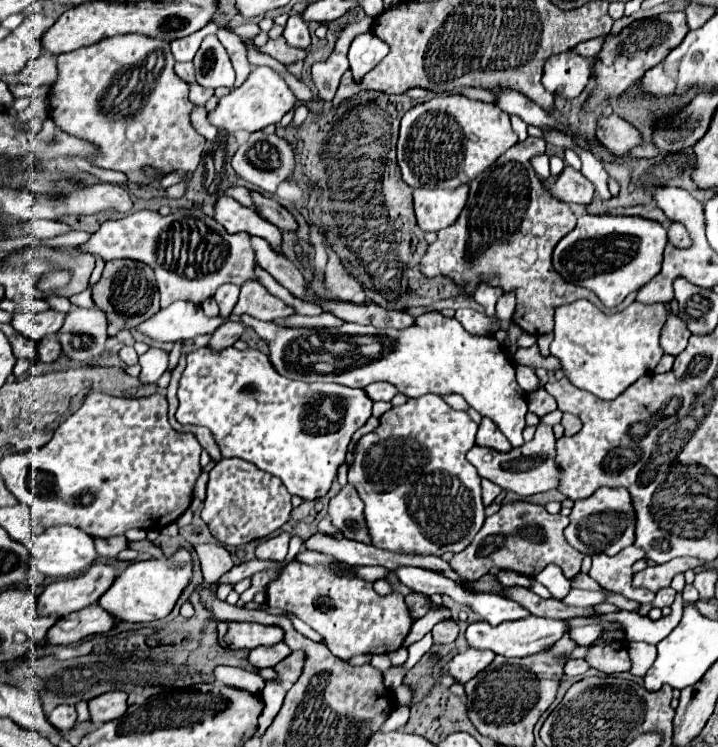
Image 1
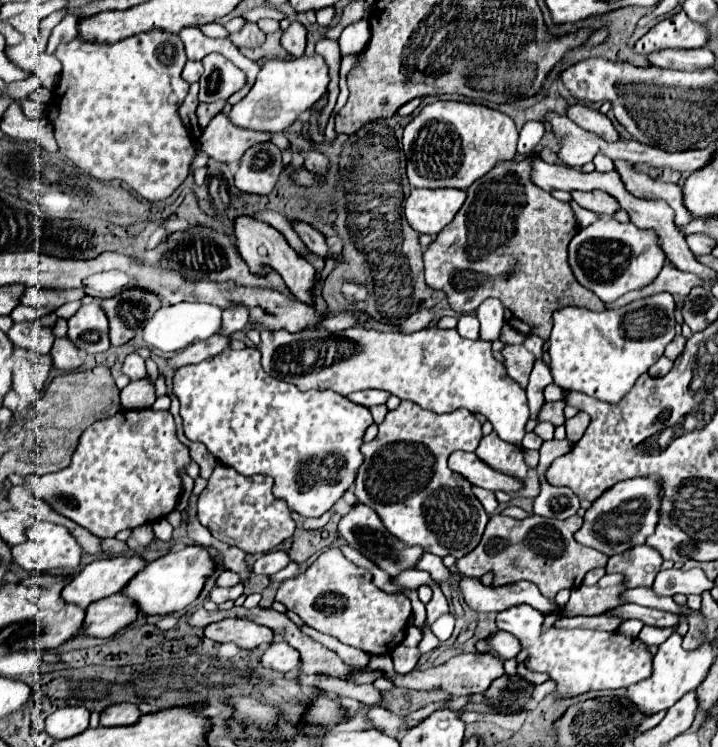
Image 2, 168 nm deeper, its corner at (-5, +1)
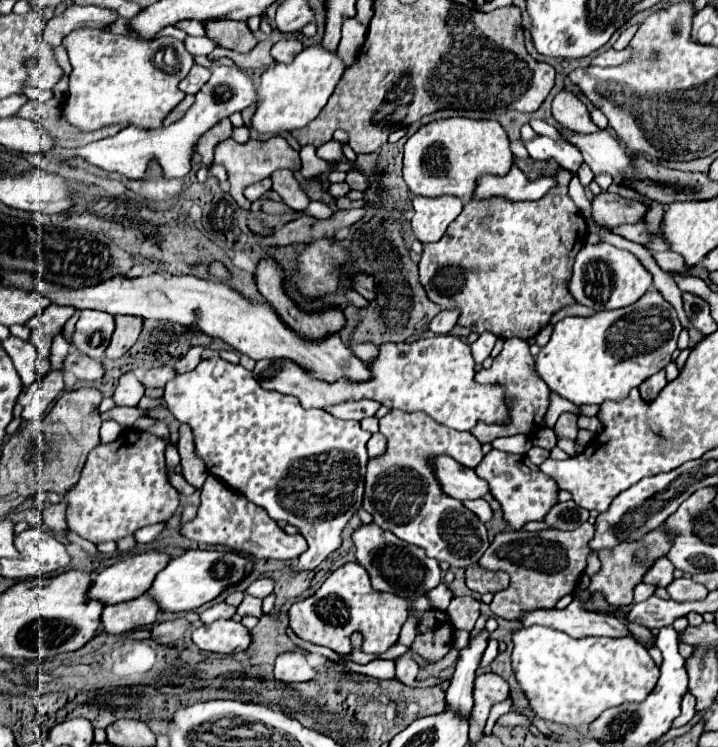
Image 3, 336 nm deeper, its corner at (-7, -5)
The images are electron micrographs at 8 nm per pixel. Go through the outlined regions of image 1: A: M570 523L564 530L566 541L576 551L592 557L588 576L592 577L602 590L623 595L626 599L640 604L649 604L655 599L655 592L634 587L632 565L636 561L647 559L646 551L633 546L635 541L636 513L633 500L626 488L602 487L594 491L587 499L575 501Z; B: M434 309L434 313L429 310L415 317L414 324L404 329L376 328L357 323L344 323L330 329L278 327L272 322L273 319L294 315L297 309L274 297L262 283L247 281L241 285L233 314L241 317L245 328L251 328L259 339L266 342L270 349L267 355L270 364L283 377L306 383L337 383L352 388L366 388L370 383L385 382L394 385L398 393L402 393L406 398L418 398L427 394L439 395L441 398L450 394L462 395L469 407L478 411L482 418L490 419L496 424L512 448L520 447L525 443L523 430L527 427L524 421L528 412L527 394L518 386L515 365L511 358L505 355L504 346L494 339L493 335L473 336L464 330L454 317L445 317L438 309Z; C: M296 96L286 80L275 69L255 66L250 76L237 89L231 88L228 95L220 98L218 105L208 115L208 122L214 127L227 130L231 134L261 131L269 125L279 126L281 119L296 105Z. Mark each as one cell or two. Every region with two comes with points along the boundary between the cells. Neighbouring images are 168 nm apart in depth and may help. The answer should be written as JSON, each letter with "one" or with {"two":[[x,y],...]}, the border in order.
{"A":{"two":[[632,546],[625,546],[612,556],[607,553],[597,552],[592,557]]},"B":{"two":[[241,318],[248,314],[271,322]]},"C":"one"}

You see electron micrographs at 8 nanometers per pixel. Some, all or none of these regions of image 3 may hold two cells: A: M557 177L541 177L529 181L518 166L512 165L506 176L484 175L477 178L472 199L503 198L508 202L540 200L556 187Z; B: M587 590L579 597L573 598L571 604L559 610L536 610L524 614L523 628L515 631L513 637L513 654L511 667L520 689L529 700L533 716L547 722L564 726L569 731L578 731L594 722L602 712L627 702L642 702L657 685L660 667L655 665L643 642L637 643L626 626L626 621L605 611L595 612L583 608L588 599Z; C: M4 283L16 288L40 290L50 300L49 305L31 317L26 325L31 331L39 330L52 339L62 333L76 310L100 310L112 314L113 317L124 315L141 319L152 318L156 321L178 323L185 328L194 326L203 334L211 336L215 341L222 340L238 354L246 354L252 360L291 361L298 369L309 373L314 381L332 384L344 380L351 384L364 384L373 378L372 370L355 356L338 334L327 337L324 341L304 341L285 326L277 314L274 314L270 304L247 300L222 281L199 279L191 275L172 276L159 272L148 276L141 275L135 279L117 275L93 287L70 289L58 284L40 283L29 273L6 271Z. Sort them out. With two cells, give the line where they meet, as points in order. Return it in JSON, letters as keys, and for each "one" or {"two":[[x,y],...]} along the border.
{"A":"one","B":{"two":[[524,627],[533,624],[547,625],[575,638],[587,636],[632,636]]},"C":{"two":[[50,303],[71,305],[76,309]]}}

